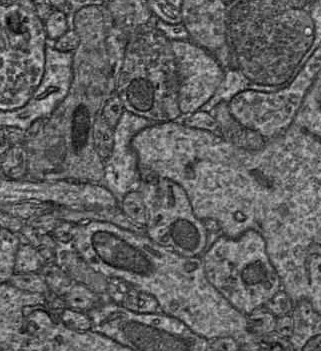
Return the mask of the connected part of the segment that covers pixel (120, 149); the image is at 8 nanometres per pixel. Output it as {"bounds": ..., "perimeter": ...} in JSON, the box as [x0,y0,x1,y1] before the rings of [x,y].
{"bounds":[104,110,154,205],"perimeter":[[[124,110],[113,128],[114,145],[105,160],[104,187],[114,195],[118,205],[129,192],[137,190],[140,181],[138,158],[131,147],[131,140],[138,132],[154,124],[147,118]]]}

